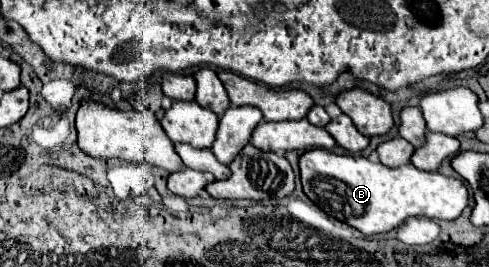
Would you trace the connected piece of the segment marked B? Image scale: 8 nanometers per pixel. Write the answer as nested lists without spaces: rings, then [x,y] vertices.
[[[315,148],[301,154],[299,170],[301,170],[303,192],[313,204],[317,204],[323,212],[333,216],[335,220],[341,220],[367,236],[389,232],[411,216],[425,216],[433,220],[455,220],[467,206],[467,188],[461,180],[443,176],[441,172],[423,172],[413,164],[387,168],[381,162],[371,162],[369,158],[363,156],[339,156],[329,150]]]

